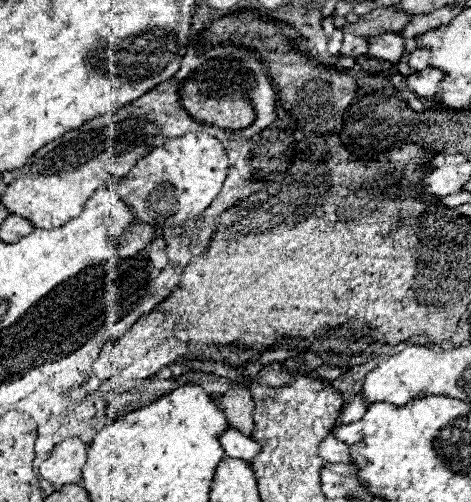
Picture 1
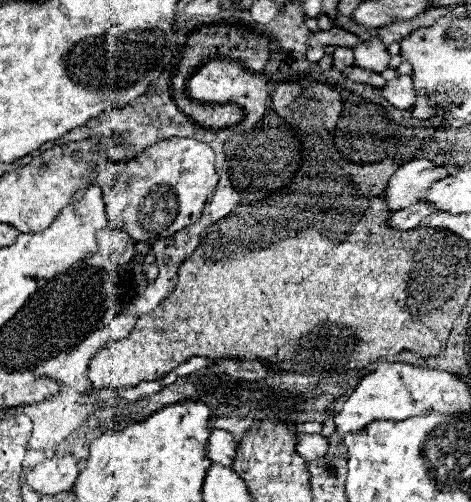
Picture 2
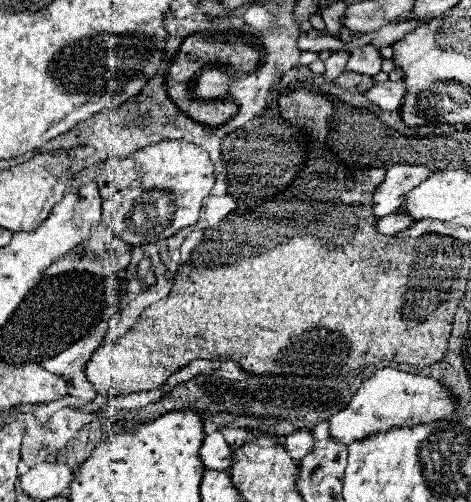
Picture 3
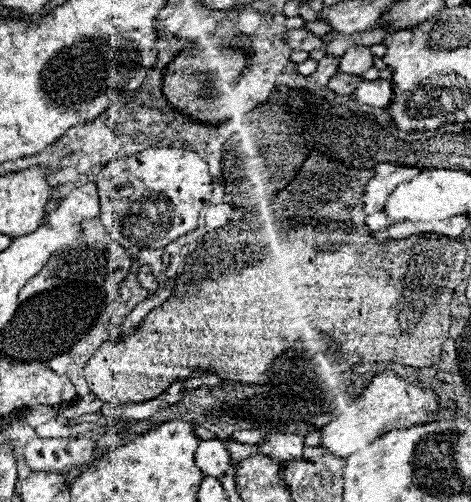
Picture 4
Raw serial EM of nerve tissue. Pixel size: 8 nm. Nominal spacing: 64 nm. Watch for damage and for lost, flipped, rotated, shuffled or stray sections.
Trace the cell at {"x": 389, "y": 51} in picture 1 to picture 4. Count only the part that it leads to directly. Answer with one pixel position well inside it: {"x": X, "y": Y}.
{"x": 356, "y": 59}

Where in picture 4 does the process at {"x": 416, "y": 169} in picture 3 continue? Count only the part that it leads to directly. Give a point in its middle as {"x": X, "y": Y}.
{"x": 387, "y": 176}

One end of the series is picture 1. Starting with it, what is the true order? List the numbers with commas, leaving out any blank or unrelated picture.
1, 2, 3, 4

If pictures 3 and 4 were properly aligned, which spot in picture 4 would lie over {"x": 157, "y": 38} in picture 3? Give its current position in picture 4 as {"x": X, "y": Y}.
{"x": 159, "y": 42}

